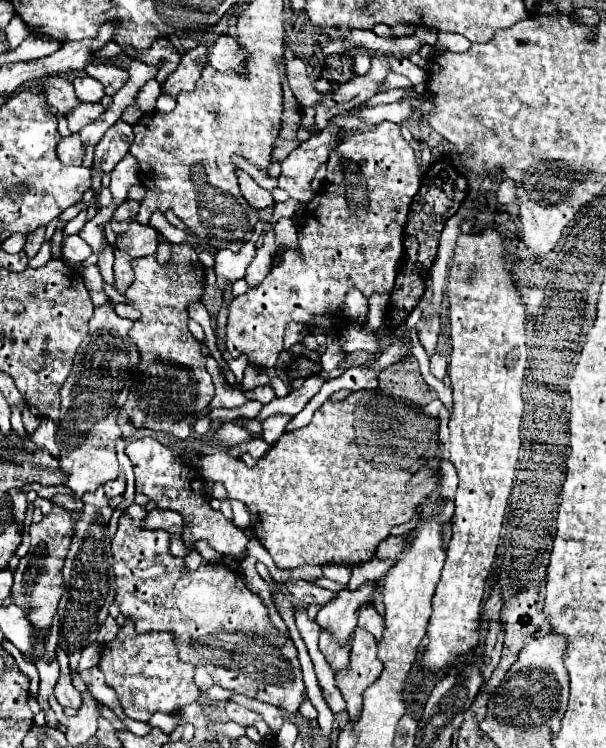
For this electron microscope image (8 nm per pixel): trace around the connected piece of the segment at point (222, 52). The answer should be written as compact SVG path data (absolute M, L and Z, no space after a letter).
M220 34L210 46L208 46L208 64L212 64L216 70L242 70L244 52L238 52L238 42L230 34Z

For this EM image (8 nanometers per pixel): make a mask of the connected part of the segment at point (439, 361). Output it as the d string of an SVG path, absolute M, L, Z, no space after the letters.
M434 354L432 358L430 358L430 370L432 370L432 374L438 378L438 380L444 380L444 376L446 376L446 366L448 366L448 360L442 356L442 354Z

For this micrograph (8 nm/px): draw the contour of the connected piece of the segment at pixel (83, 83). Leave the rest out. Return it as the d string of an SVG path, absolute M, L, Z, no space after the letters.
M76 76L72 84L76 88L76 98L80 102L100 102L100 98L104 96L104 86L90 76Z

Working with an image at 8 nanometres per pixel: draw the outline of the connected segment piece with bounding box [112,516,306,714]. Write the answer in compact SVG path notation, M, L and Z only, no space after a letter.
M120 516L116 536L112 538L112 558L116 574L116 604L126 620L132 620L136 632L170 632L178 650L178 658L192 666L206 666L214 676L214 684L224 690L232 690L266 704L284 708L294 714L304 700L306 686L302 682L302 670L298 662L296 646L270 622L268 608L260 596L250 592L244 578L222 566L202 564L196 572L184 572L184 560L176 558L168 550L170 536L166 530L146 530L140 520Z

